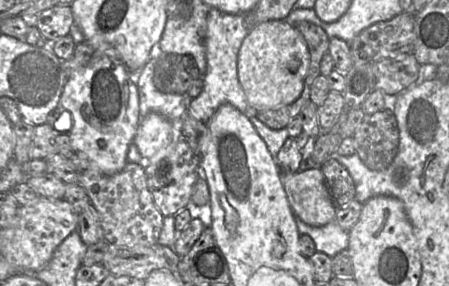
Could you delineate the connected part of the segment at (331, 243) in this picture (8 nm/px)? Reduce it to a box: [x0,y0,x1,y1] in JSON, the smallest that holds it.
[294,214,349,258]

